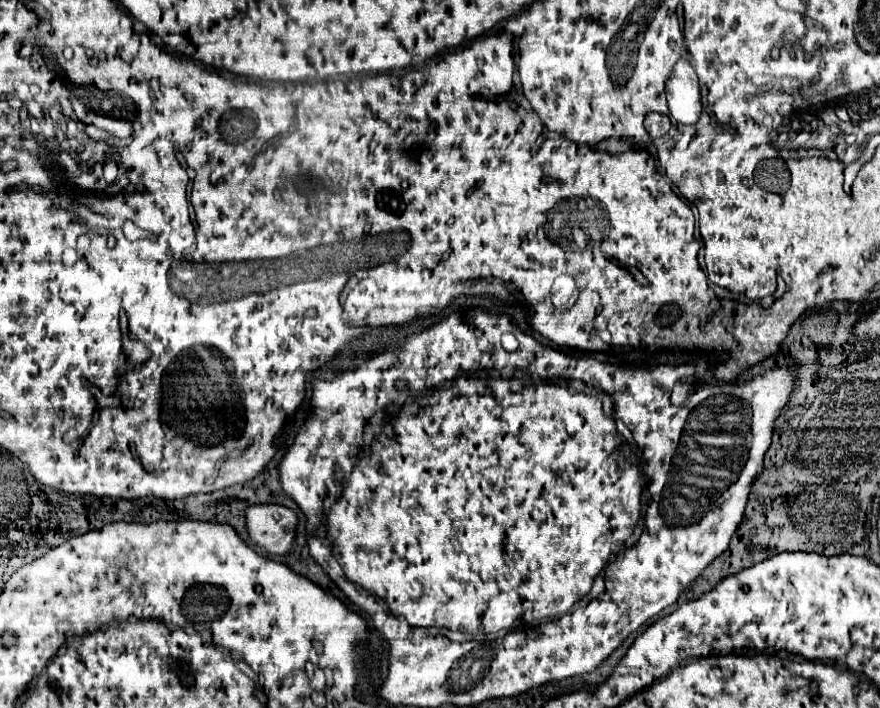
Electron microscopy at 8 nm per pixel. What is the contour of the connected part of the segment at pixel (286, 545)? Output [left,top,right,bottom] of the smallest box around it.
[245,504,297,556]

